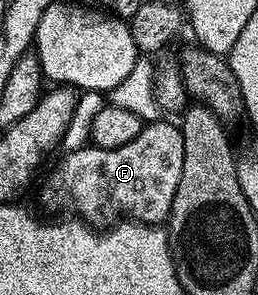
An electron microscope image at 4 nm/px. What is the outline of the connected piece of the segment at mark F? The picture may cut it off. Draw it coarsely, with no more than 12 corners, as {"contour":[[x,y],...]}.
{"contour":[[159,119],[114,150],[69,150],[42,185],[91,226],[106,209],[158,225],[184,171]]}

